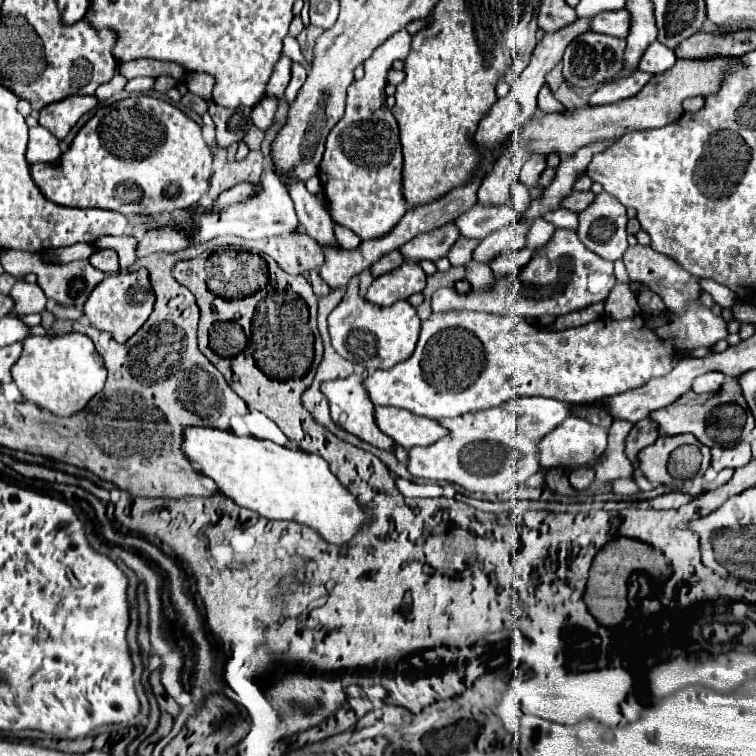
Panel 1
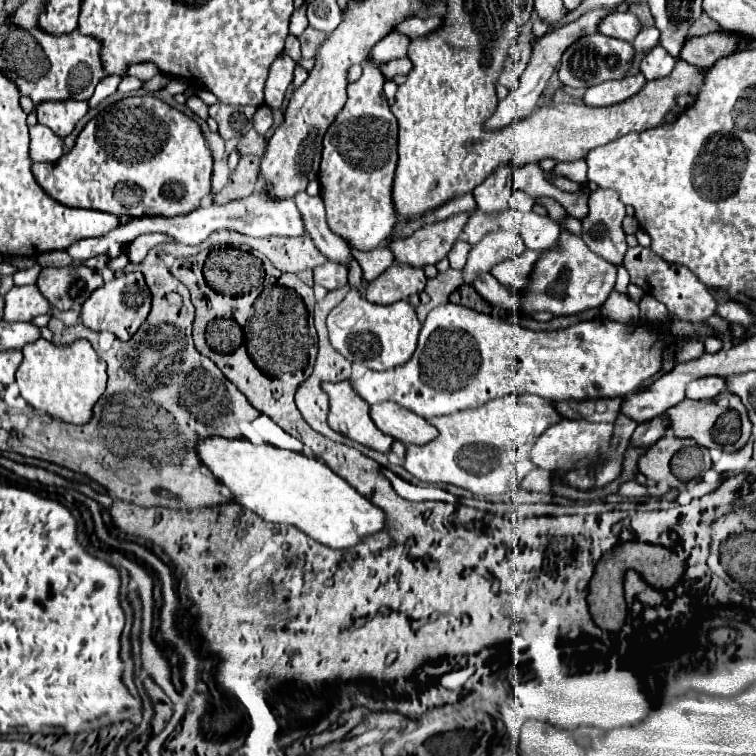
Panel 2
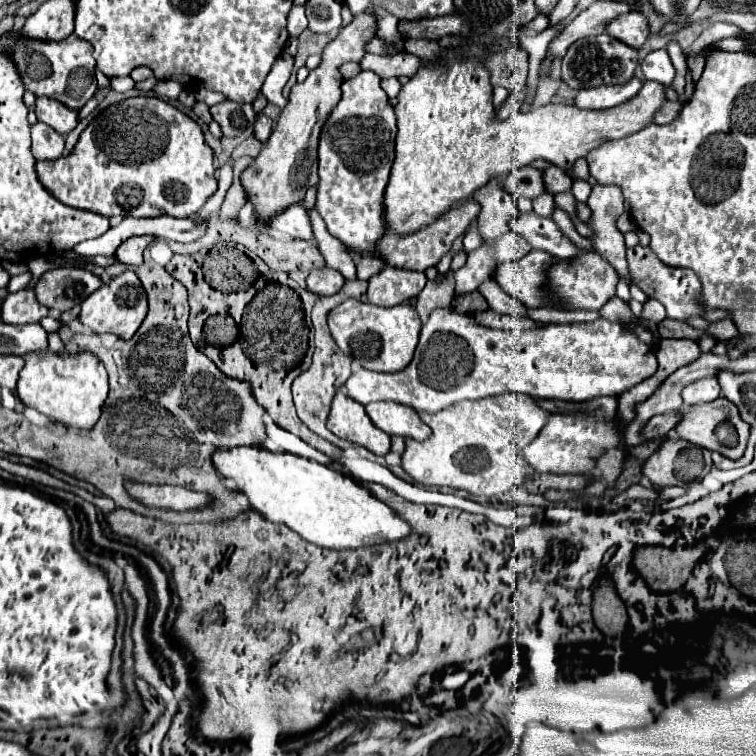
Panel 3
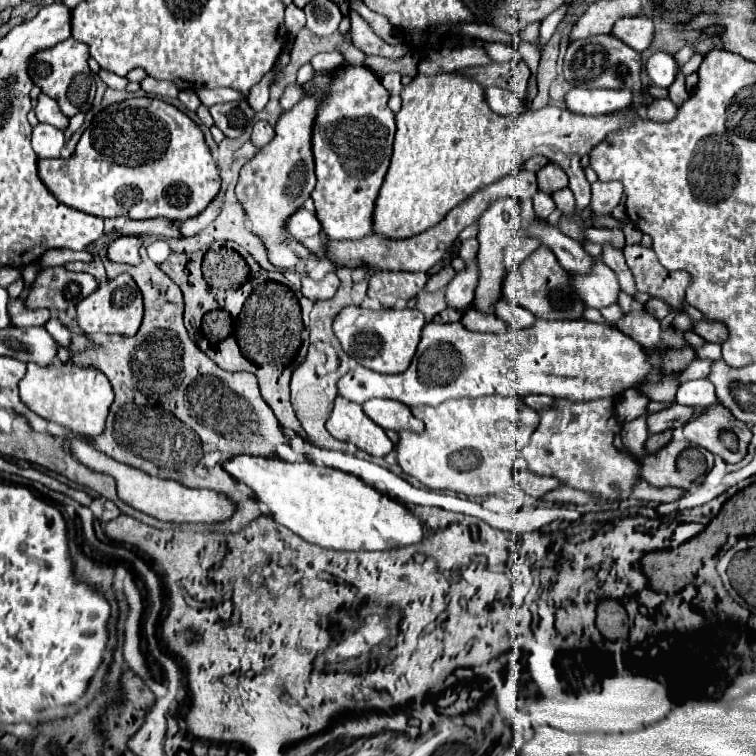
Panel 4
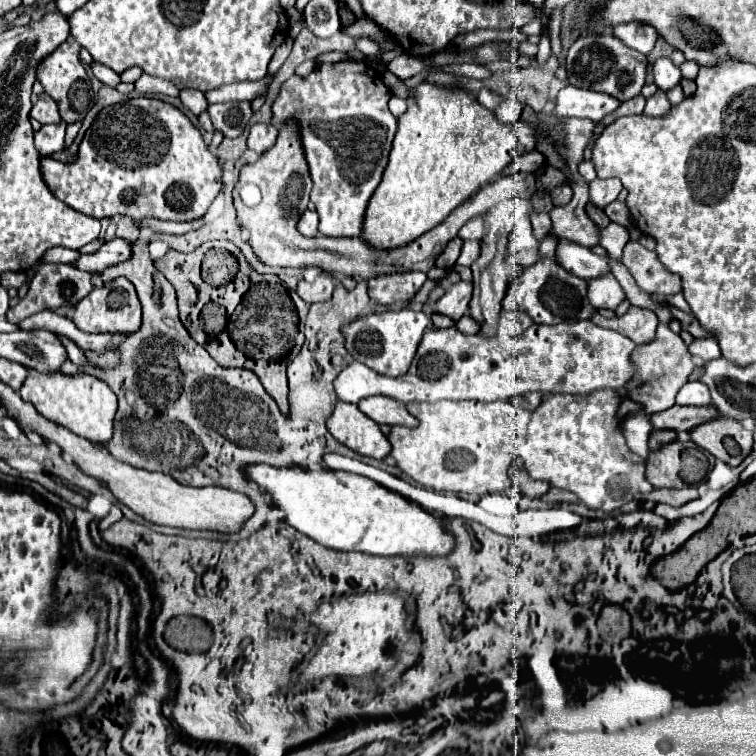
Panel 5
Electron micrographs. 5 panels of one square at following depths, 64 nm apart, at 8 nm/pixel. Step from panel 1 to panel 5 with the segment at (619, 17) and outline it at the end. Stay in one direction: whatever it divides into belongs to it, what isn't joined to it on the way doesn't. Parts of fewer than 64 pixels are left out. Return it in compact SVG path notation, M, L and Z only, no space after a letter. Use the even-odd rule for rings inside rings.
M622 22L622 24L614 26L612 32L626 46L630 46L642 54L648 54L654 48L654 42L658 38L656 30L652 26L642 24L642 22Z

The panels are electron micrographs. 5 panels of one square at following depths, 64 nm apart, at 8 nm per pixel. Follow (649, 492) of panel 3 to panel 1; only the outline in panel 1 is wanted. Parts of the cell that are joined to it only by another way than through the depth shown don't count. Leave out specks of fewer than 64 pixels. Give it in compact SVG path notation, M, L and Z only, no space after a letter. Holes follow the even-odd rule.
M618 478L618 480L612 480L612 492L614 494L622 494L622 496L630 496L630 494L636 494L638 492L638 486L632 478Z

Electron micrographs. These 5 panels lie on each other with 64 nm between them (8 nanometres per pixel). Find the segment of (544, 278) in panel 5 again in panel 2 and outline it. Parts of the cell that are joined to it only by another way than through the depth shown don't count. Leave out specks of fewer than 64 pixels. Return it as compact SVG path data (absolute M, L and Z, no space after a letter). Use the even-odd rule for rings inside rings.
M526 250L524 254L516 256L516 258L498 262L498 266L494 266L494 270L490 270L490 272L500 284L512 288L514 292L518 292L518 290L522 292L522 288L526 288L526 284L528 284L530 270L538 258L540 258L540 252Z

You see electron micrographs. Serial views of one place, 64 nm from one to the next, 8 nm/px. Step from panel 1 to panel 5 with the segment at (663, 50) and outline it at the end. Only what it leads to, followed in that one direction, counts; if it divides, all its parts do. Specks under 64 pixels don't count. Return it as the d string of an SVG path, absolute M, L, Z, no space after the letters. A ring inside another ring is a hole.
M658 58L654 60L652 64L652 74L654 74L654 82L660 90L670 90L674 88L680 80L682 80L682 74L680 74L680 68L672 64L670 58Z

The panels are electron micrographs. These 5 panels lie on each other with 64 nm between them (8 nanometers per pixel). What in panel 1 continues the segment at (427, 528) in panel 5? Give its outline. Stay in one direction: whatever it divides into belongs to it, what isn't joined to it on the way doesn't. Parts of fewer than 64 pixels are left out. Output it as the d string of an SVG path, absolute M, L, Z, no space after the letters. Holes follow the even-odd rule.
M188 426L186 430L182 430L182 434L184 434L182 452L186 454L186 458L190 458L192 464L198 464L200 472L216 482L220 494L228 496L242 508L248 508L270 520L296 520L300 524L314 528L324 540L332 544L346 544L354 536L354 532L364 522L370 520L358 506L356 498L338 482L338 478L328 470L328 464L316 454L278 446L270 440L242 438L228 430L218 430L218 428Z

